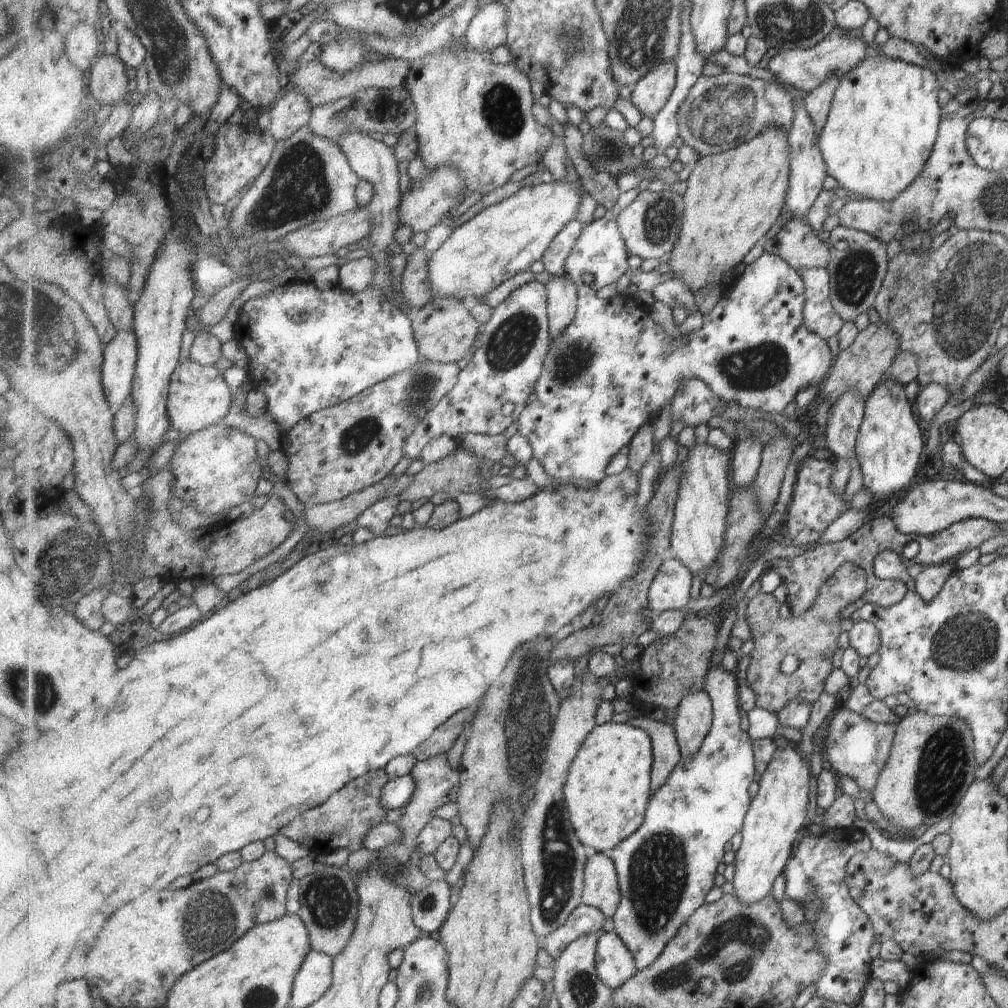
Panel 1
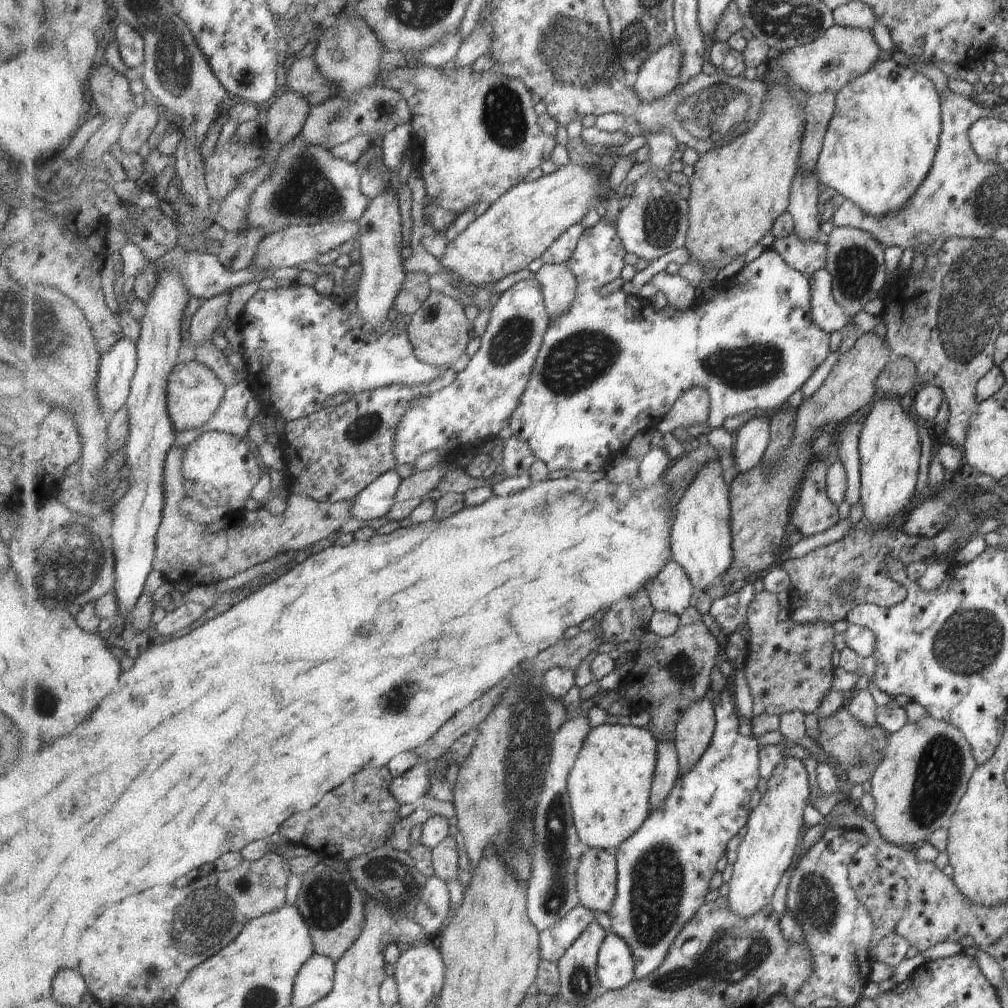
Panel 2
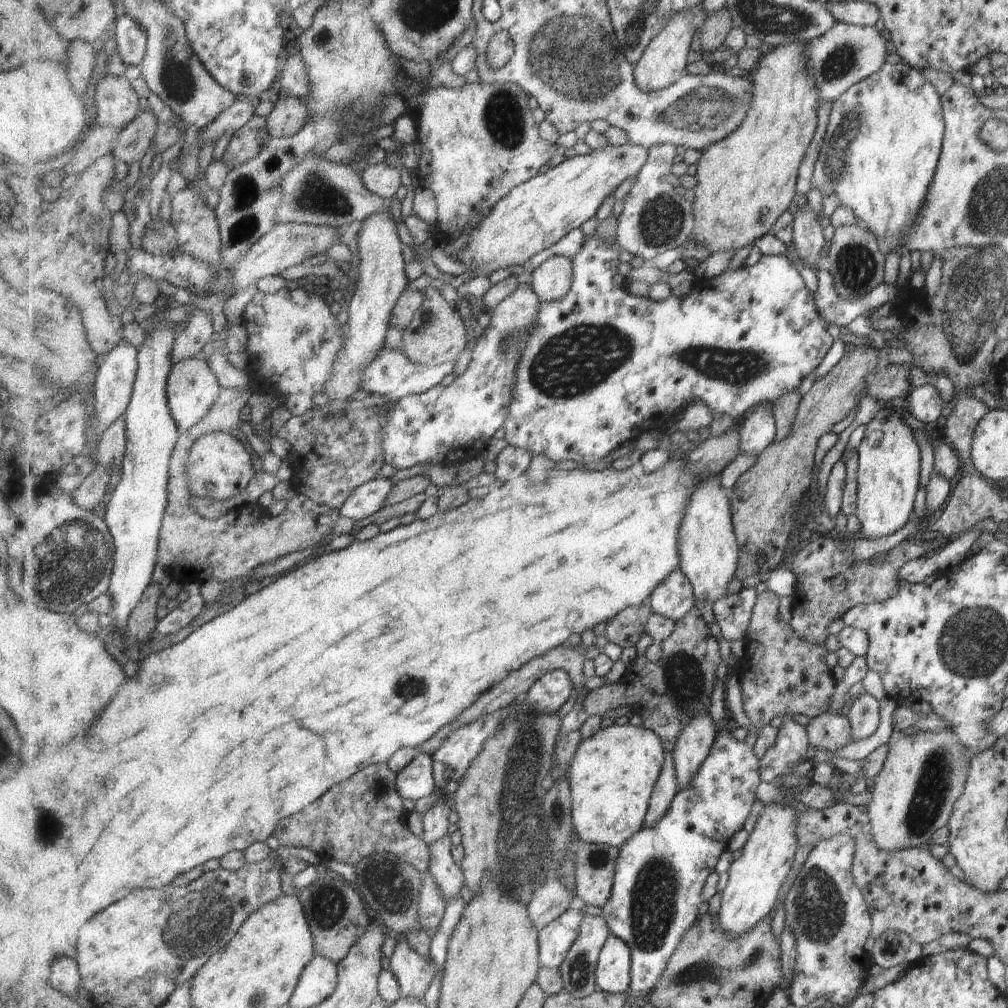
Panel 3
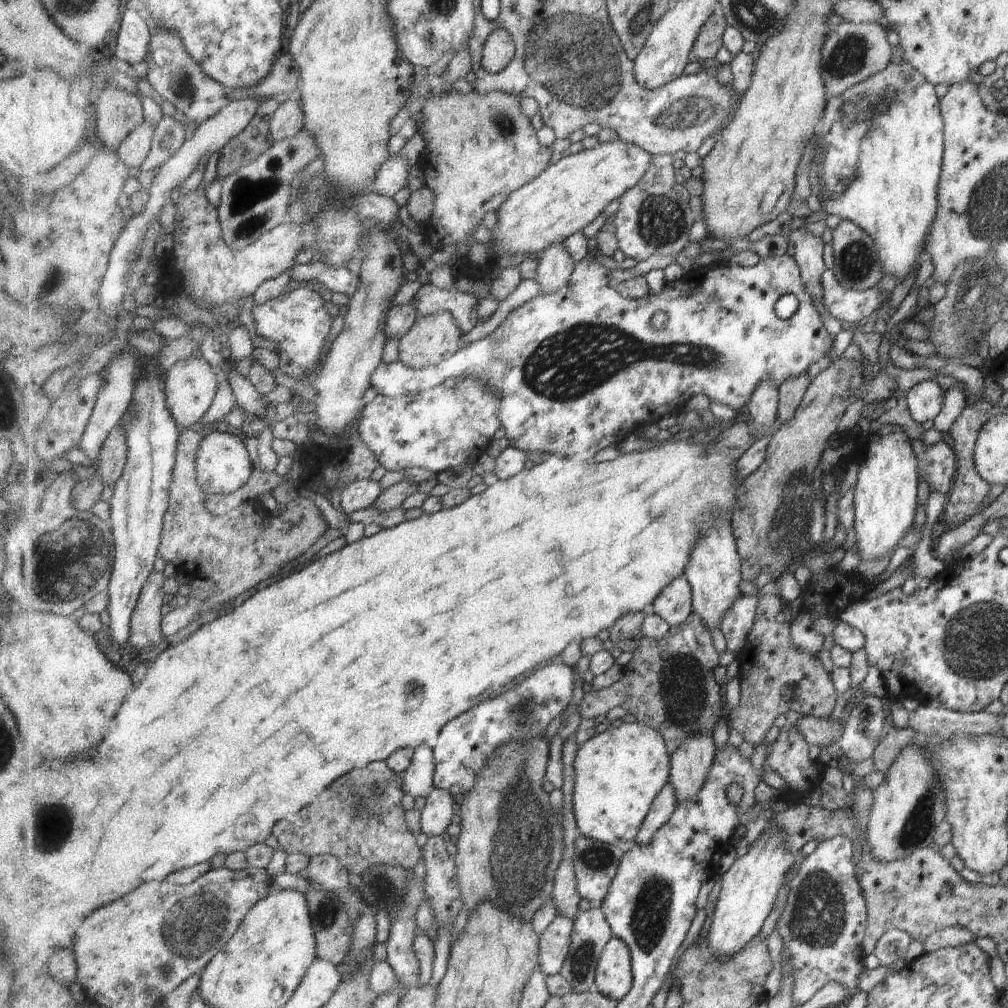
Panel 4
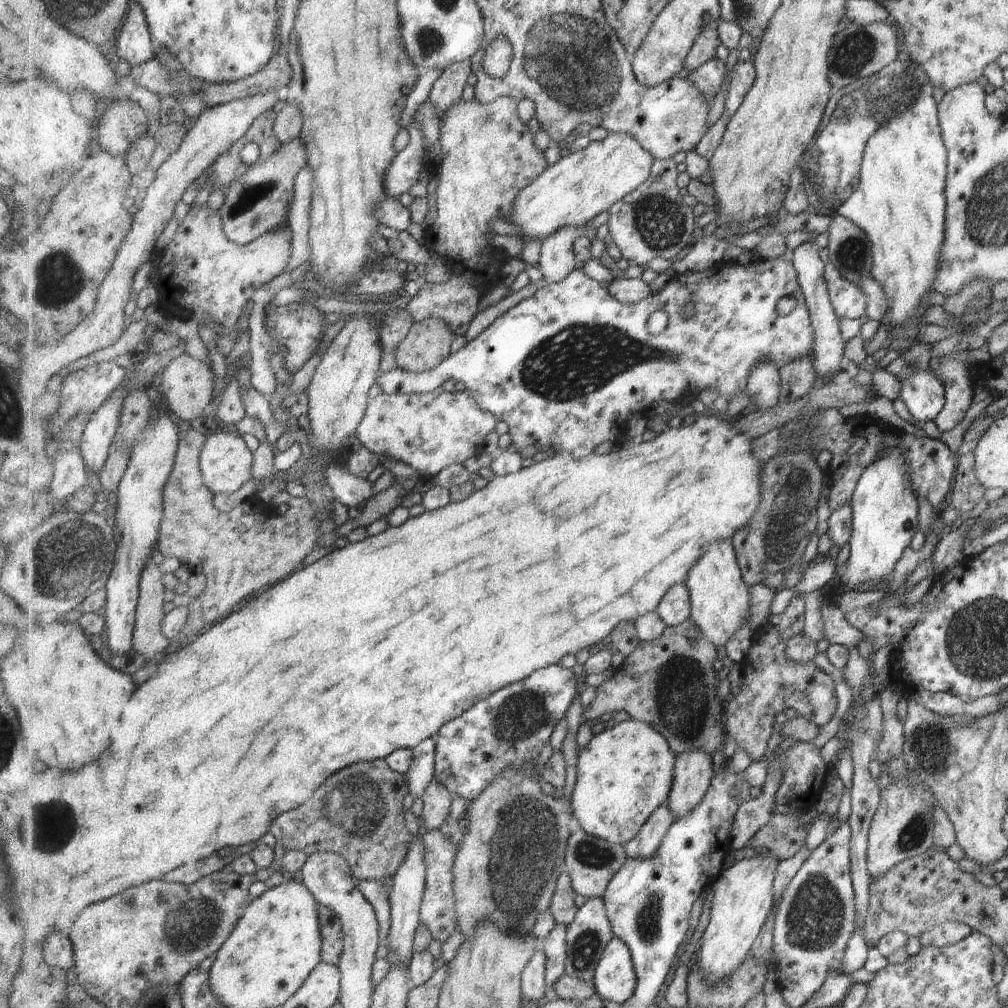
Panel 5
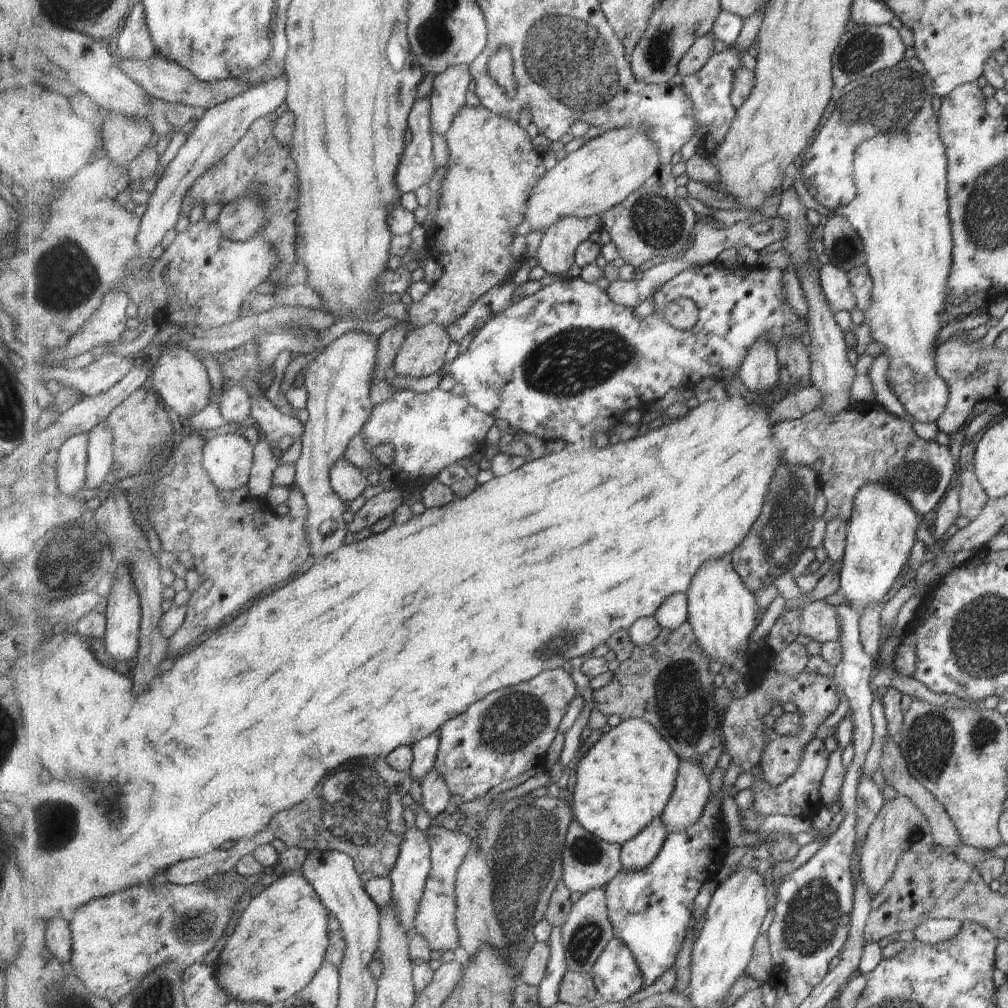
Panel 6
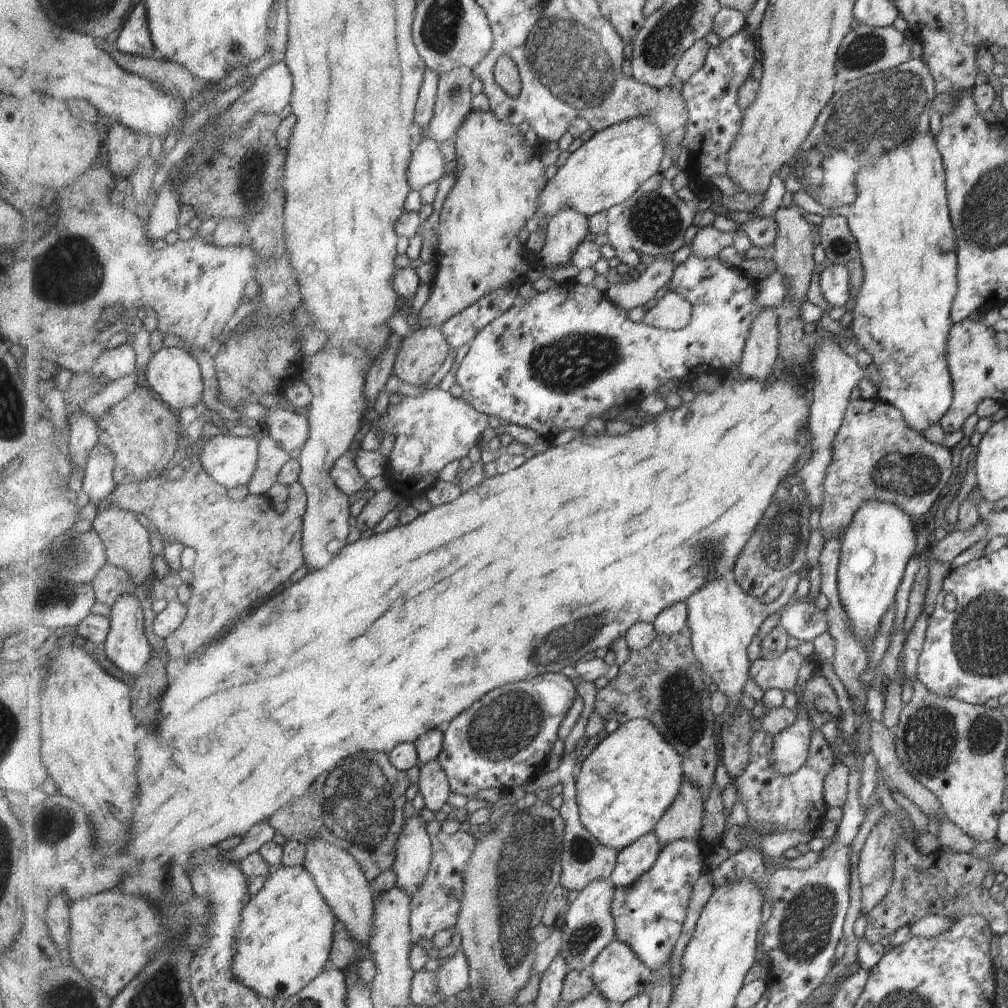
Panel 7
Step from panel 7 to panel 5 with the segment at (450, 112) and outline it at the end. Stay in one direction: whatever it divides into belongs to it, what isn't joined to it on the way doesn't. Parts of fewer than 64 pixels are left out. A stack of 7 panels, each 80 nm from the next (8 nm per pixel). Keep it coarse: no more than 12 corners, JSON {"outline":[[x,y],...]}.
{"outline":[[469,60],[448,66],[430,102],[442,117],[458,104],[471,76]]}

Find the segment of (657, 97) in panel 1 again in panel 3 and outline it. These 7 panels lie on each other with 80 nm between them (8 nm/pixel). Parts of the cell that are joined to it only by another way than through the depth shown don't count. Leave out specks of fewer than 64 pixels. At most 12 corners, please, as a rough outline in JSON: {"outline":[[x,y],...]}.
{"outline":[[701,4],[675,15],[634,66],[650,93],[686,73],[691,42],[706,18]]}

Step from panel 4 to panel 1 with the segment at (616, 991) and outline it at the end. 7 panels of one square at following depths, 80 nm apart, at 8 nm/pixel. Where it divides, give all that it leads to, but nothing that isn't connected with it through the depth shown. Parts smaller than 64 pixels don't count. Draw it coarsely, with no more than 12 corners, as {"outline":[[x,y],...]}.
{"outline":[[615,930],[598,939],[598,973],[617,989],[638,964]]}

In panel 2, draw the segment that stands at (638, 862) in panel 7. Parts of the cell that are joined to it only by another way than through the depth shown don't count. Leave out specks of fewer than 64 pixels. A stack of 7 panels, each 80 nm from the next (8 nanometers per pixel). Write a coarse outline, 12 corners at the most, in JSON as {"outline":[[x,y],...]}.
{"outline":[[658,742],[658,768],[650,792],[654,811],[680,775],[676,743]]}

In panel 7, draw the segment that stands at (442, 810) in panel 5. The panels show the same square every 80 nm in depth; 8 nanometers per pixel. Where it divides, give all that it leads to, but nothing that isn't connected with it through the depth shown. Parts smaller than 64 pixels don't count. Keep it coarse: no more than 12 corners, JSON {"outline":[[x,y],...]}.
{"outline":[[439,760],[420,768],[420,794],[440,817],[450,783]]}

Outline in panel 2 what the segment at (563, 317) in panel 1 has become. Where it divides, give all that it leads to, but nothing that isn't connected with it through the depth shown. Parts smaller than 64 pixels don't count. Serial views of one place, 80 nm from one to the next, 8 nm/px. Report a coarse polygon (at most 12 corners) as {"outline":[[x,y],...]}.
{"outline":[[567,264],[544,265],[535,274],[551,319],[576,299]]}

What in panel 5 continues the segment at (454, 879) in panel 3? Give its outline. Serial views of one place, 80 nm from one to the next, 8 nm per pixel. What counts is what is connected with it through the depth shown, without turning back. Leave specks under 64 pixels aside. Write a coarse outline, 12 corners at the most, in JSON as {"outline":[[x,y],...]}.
{"outline":[[439,829],[422,838],[421,918],[445,942],[458,925],[454,864],[459,845]]}

